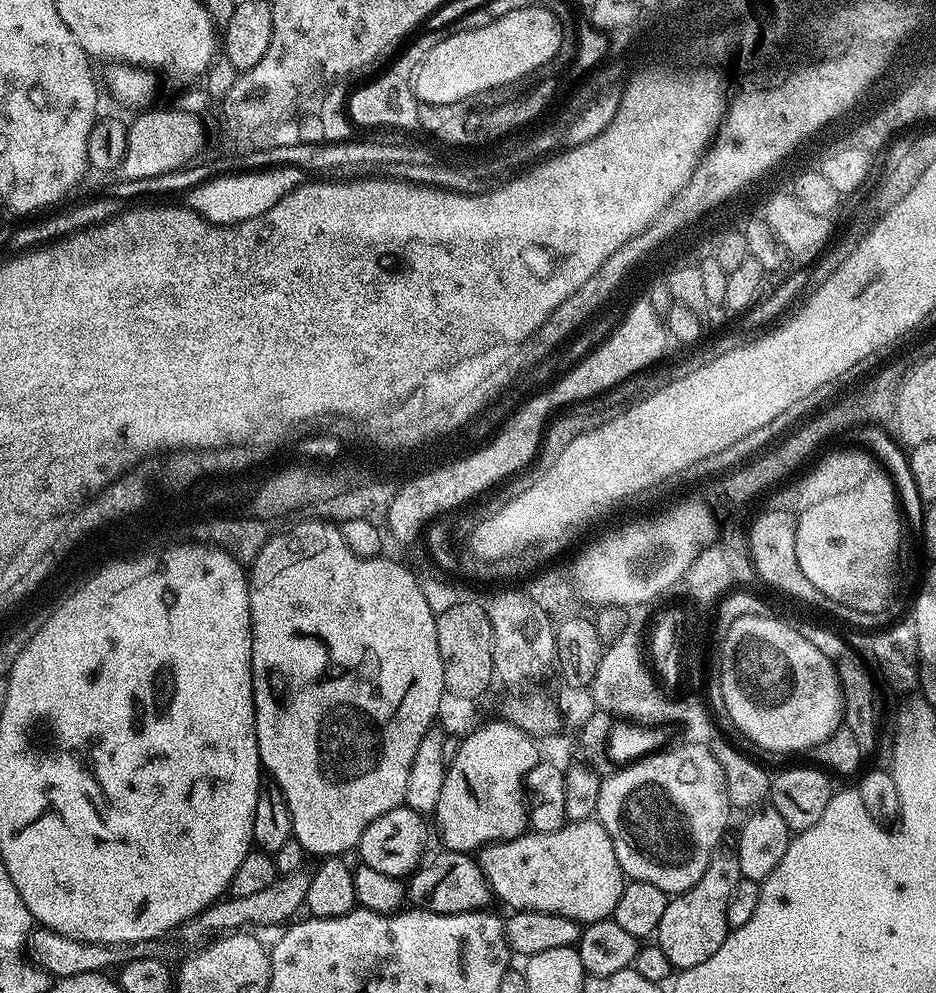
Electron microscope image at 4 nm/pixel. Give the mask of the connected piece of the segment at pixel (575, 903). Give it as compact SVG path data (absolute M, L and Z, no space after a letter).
M596 818L566 822L550 834L528 830L513 840L500 840L496 844L483 845L478 852L478 863L488 887L492 889L493 897L509 904L509 909L562 914L562 918L570 918L581 926L609 919L618 906L618 898L622 898L626 883L618 854L614 854L614 842L610 842L610 834L606 834Z

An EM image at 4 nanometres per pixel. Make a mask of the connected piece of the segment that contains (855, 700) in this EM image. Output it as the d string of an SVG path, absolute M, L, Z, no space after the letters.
M803 623L799 625L799 630L802 638L806 638L806 642L818 646L818 650L822 650L822 654L826 654L826 658L832 660L838 674L840 693L844 696L843 727L848 728L850 734L854 734L854 738L858 742L858 750L862 750L864 757L871 757L876 750L877 737L882 724L880 724L880 712L876 709L876 684L872 681L871 674L868 673L867 666L869 665L848 644L843 635L839 636L839 631L825 627L810 628Z

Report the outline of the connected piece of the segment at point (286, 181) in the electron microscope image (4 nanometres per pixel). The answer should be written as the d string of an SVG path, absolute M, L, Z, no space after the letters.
M276 165L275 168L260 169L257 172L229 173L226 176L212 177L204 184L199 184L195 188L188 190L186 194L186 206L198 215L206 218L212 224L234 225L242 221L248 221L250 218L260 217L274 206L275 202L280 202L286 194L299 188L305 183L305 171L298 167L288 165Z

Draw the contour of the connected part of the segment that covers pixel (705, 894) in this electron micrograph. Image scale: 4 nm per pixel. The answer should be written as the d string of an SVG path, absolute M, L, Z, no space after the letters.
M717 851L706 866L706 874L702 874L690 890L669 899L666 914L662 914L662 922L658 922L654 943L660 947L662 954L666 954L666 958L670 958L673 969L683 970L698 966L698 962L706 962L706 958L710 958L710 954L714 954L714 950L718 950L728 937L730 929L726 922L726 906L730 902L730 893L742 877L735 851L724 851Z

